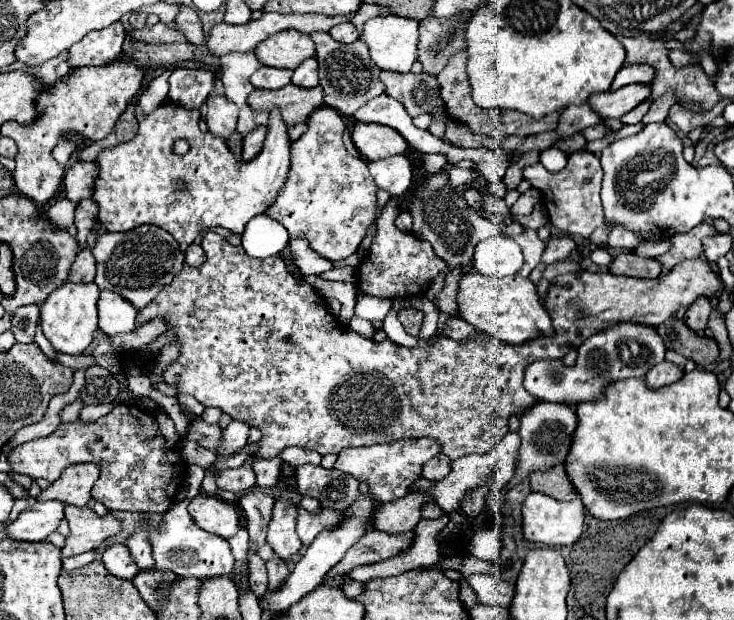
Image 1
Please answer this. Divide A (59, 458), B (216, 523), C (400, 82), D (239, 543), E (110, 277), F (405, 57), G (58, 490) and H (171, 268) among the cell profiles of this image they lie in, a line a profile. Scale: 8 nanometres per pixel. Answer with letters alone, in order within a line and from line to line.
A
B
C
D
E H
F
G

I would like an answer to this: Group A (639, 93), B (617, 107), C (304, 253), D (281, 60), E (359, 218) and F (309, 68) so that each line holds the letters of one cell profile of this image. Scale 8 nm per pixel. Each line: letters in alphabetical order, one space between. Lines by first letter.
A B
C
D
E
F

